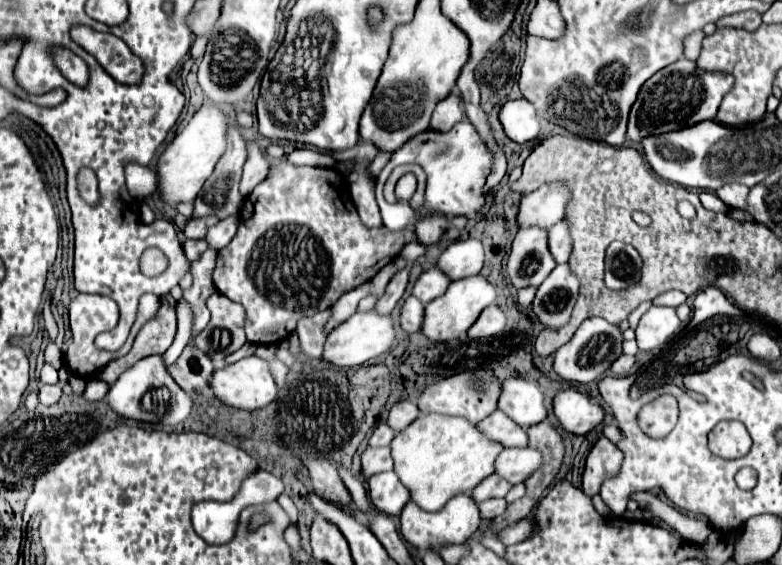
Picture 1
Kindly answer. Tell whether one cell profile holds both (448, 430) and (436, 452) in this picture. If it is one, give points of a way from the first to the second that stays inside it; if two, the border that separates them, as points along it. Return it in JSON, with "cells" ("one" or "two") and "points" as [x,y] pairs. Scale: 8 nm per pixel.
{"cells":"one","points":[[443,441]]}

